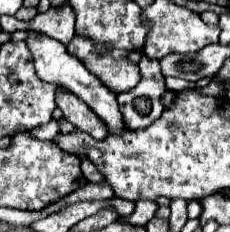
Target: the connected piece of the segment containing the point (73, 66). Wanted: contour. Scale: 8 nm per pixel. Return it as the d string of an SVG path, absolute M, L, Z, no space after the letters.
M28 31L26 43L28 43L28 49L30 49L32 55L34 55L36 75L38 75L42 81L62 85L62 87L70 89L72 93L76 93L76 95L106 123L106 127L108 127L110 133L122 135L122 133L128 131L128 129L124 127L124 119L122 119L122 115L120 115L120 111L118 111L116 93L114 93L114 91L108 91L108 87L106 87L104 83L100 83L100 79L98 79L96 75L92 75L92 73L80 63L78 57L70 55L70 53L66 51L66 47L64 47L60 41L52 39L52 37L44 35L44 33L38 33L38 31Z

